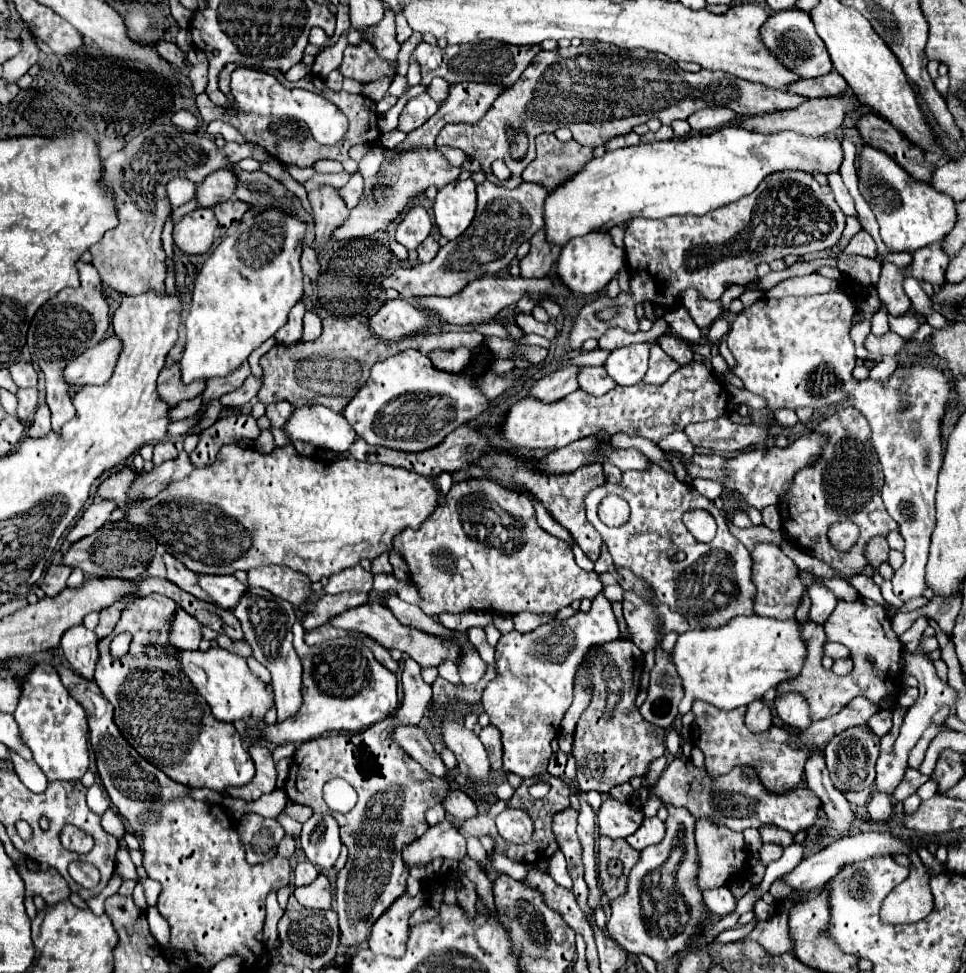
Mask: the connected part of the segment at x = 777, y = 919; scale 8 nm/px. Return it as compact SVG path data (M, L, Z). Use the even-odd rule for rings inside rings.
M795 897L791 904L785 904L779 913L766 921L759 921L747 937L759 943L761 947L765 947L769 955L783 955L783 953L790 952L791 939L787 931L787 913L795 903L800 901L801 897Z

